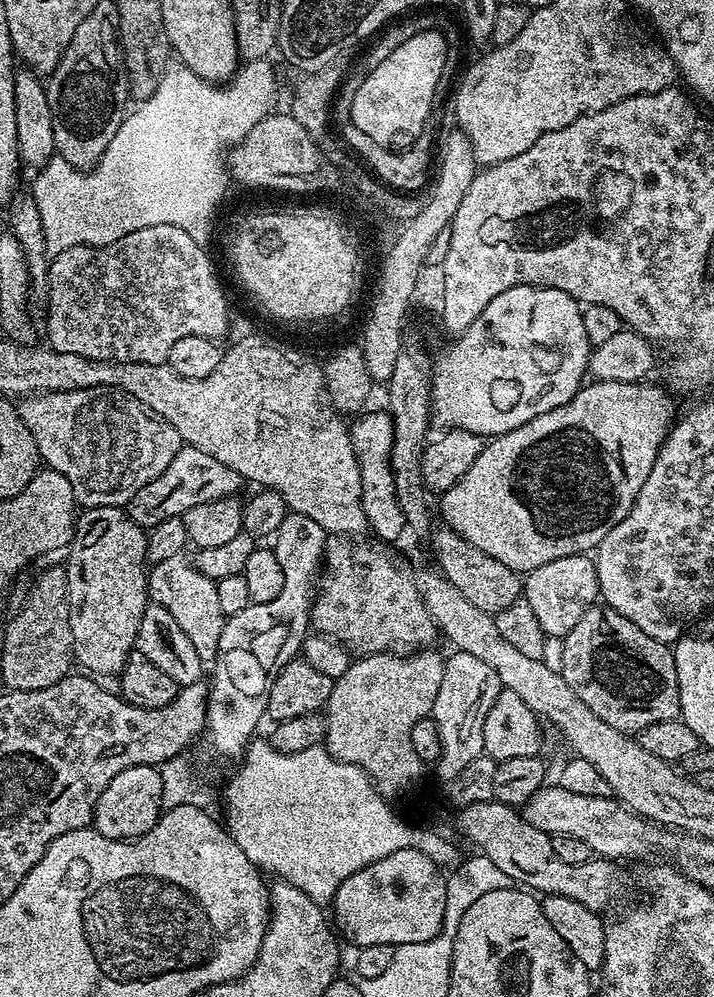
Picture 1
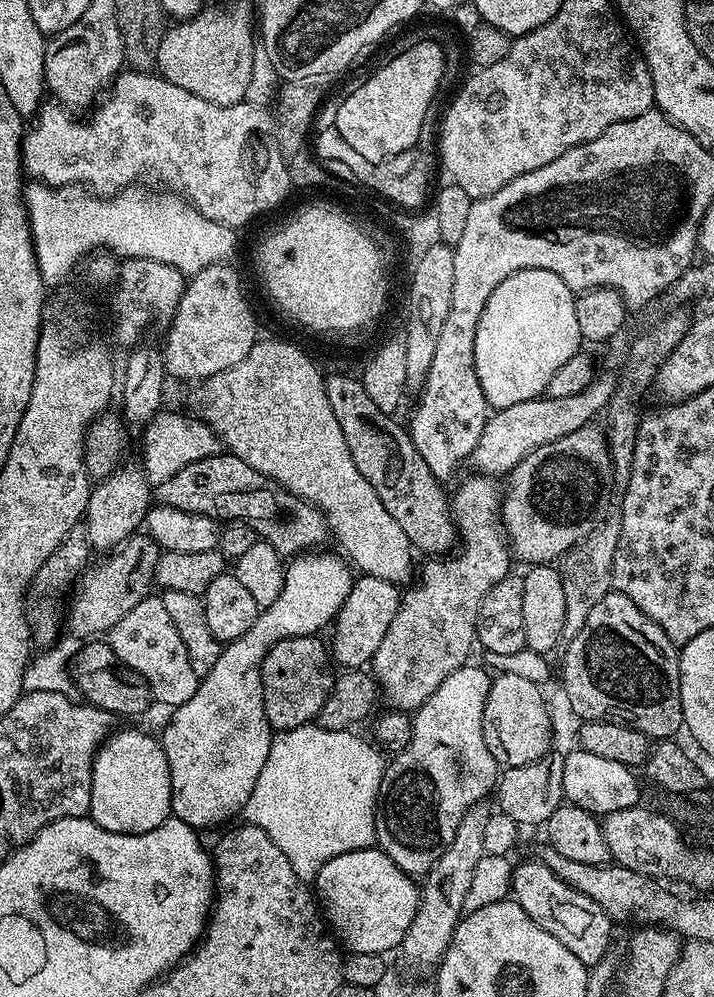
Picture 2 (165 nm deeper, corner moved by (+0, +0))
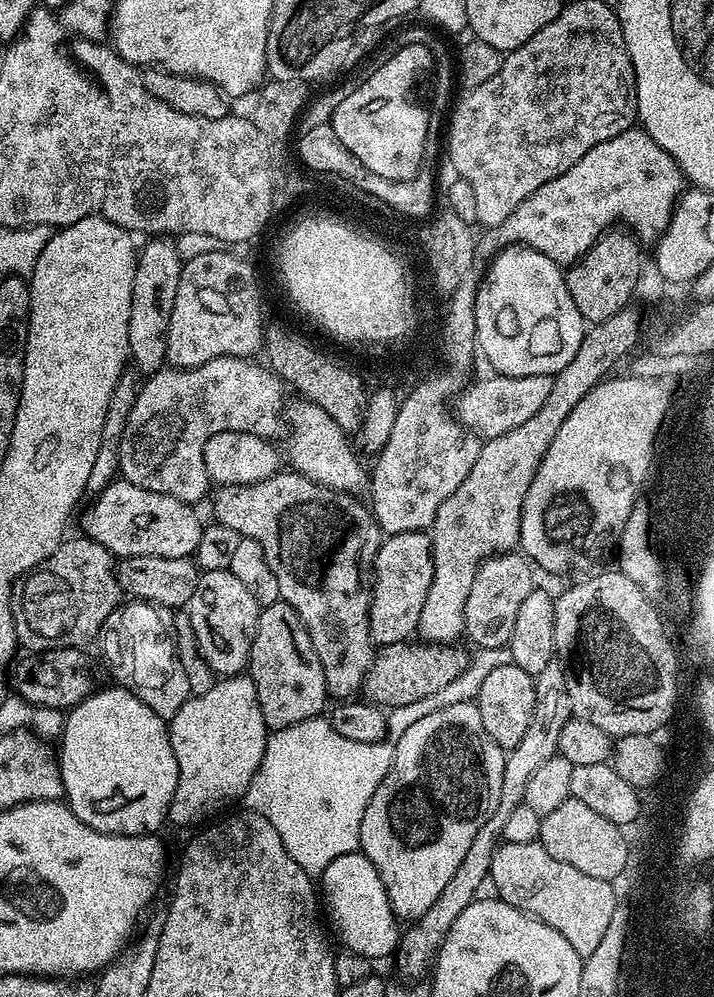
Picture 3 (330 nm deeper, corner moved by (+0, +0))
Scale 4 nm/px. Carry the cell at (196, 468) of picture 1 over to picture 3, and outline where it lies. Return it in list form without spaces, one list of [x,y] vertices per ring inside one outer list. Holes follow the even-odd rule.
[[[281,470],[275,476],[266,478],[257,484],[229,484],[227,486],[220,486],[215,489],[215,492],[216,501],[212,504],[213,510],[216,511],[216,516],[214,516],[215,523],[230,526],[230,530],[238,530],[240,537],[249,536],[250,538],[254,538],[254,542],[258,542],[258,546],[262,546],[262,550],[266,554],[266,562],[270,566],[270,570],[274,570],[274,578],[278,578],[281,601],[289,604],[296,611],[298,618],[304,623],[306,630],[310,634],[310,638],[314,642],[314,650],[318,654],[318,662],[322,662],[322,670],[326,674],[326,686],[328,687],[329,697],[335,698],[340,702],[355,697],[363,689],[364,679],[370,670],[374,655],[374,645],[372,635],[370,634],[368,615],[370,614],[370,606],[372,605],[372,582],[374,579],[372,564],[375,562],[376,555],[380,550],[382,533],[380,531],[380,523],[372,515],[369,505],[367,503],[359,504],[356,501],[358,499],[355,495],[338,492],[332,488],[324,488],[323,485],[314,483],[313,480],[301,476],[295,470]]]

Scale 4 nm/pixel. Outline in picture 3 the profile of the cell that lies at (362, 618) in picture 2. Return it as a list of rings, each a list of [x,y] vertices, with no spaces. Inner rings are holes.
[[[427,531],[403,532],[385,535],[380,550],[372,564],[372,605],[368,621],[373,645],[402,644],[417,631],[422,618],[422,606],[426,606],[426,594],[430,594],[430,582],[434,578],[432,561],[432,537]]]

